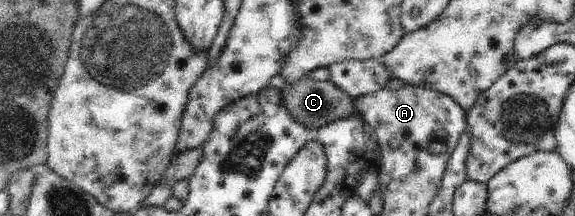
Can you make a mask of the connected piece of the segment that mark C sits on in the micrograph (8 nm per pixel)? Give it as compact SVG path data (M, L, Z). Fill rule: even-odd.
M303 78L294 84L288 84L280 93L283 104L289 109L292 117L312 129L321 128L337 119L358 115L350 95L331 81L318 82Z

